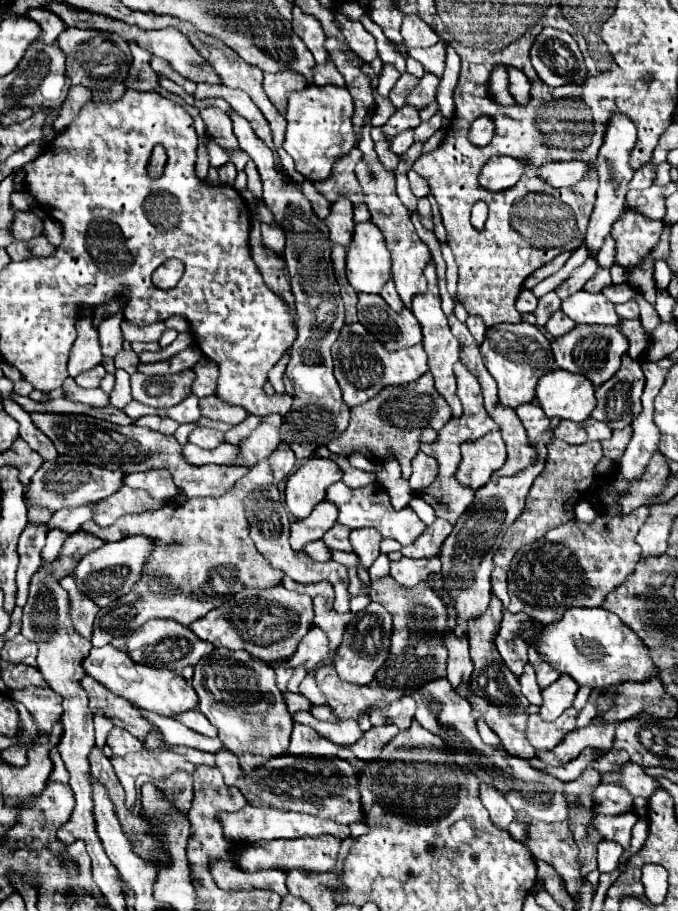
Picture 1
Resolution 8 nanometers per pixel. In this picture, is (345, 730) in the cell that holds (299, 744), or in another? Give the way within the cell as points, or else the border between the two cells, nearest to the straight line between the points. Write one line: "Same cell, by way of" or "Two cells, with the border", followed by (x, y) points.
Two cells, with the border (295, 722), (310, 725), (310, 727), (316, 729), (326, 739), (342, 747)

